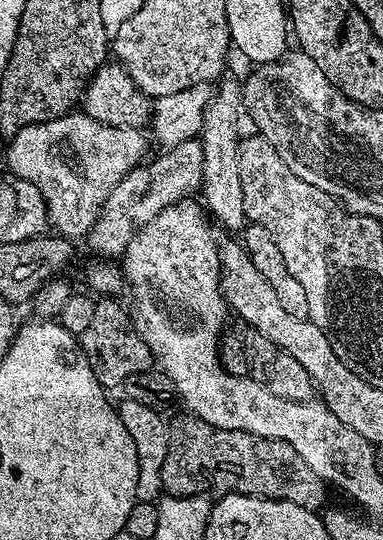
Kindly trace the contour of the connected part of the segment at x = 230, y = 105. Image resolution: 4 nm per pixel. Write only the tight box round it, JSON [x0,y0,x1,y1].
[200,74,248,233]

